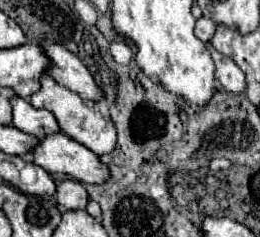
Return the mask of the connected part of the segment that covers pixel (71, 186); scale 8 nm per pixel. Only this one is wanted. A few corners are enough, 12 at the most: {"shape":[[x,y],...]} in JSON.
{"shape":[[80,181],[58,183],[58,203],[84,209],[88,191]]}

